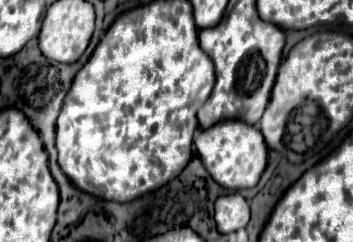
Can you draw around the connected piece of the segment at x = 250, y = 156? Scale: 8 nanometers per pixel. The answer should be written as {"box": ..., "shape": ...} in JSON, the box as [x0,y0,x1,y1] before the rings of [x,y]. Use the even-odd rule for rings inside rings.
{"box":[196,120,268,192],"shape":[[[226,120],[208,130],[202,130],[196,140],[196,150],[210,176],[222,188],[236,192],[244,188],[254,188],[258,184],[268,158],[268,146],[264,144],[262,132],[256,126],[244,124],[240,120]]]}

